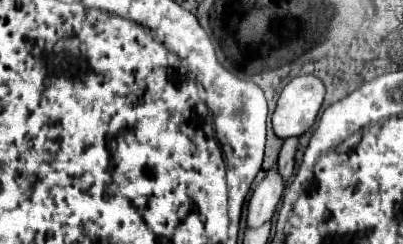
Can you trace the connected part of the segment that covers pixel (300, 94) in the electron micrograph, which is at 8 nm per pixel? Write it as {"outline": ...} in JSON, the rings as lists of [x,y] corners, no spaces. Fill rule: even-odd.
{"outline":[[[313,75],[291,79],[283,87],[271,117],[275,135],[287,139],[287,137],[299,137],[305,131],[309,131],[321,109],[323,97],[325,97],[325,85],[321,79]]]}

